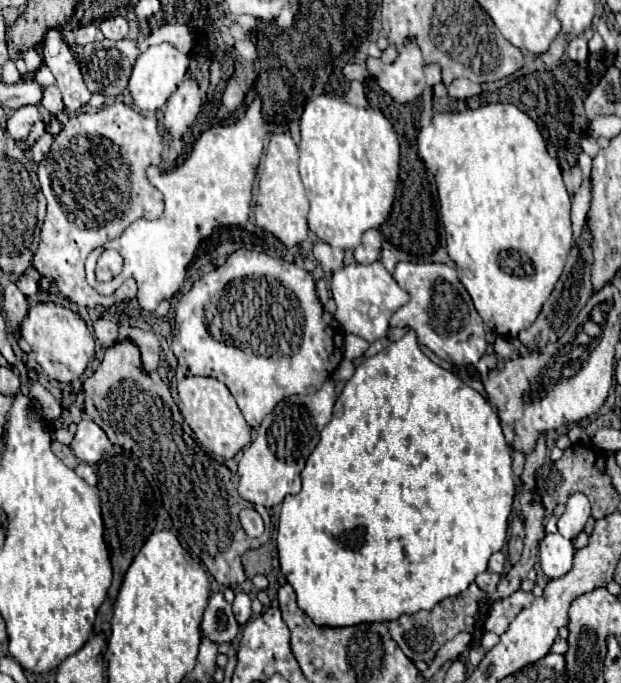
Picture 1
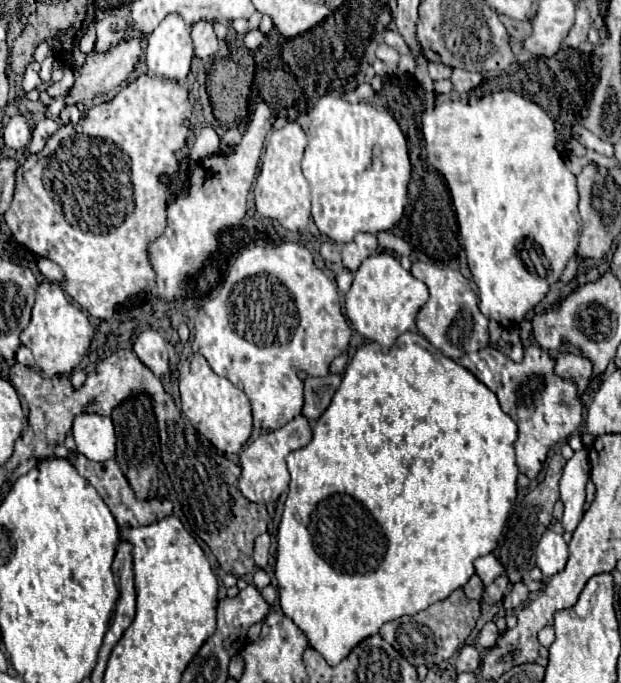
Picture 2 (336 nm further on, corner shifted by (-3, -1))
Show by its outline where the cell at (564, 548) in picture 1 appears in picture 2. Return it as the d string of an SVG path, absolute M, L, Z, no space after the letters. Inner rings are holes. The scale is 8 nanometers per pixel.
M547 530L537 544L535 556L537 556L537 566L541 568L543 576L551 578L551 576L559 574L567 564L567 558L569 558L567 542L563 540L561 534Z

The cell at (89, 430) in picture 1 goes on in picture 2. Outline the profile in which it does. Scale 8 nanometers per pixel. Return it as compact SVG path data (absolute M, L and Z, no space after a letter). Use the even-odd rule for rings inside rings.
M81 414L73 422L77 452L93 462L105 462L115 456L115 428L111 418Z

